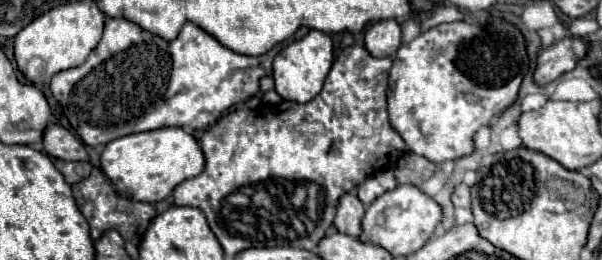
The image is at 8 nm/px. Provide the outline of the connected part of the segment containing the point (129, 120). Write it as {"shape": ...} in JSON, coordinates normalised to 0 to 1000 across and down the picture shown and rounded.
{"shape":[[[179,69],[173,138],[166,169],[153,192],[146,231],[136,254],[96,277],[86,315],[86,362],[100,392],[106,446],[130,508],[130,523],[146,562],[179,554],[209,515],[296,485],[336,500],[355,477],[382,408],[412,385],[429,354],[429,315],[435,292],[452,292],[452,231],[455,200],[442,200],[435,215],[405,215],[385,200],[372,169],[365,169],[352,131],[339,123],[319,85],[302,100],[302,123],[286,162],[236,115],[229,92],[213,69]]]}

